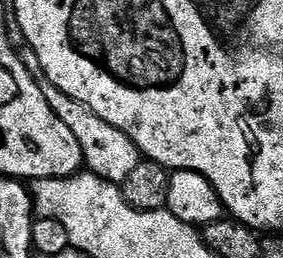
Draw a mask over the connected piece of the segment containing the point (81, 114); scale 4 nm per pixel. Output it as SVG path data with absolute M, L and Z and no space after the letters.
M26 46L21 49L20 55L28 74L32 74L34 81L42 85L42 93L48 106L57 114L60 122L64 122L64 126L68 126L68 130L72 130L72 134L76 134L76 142L80 142L85 167L95 176L99 176L101 180L120 182L124 178L128 178L128 174L132 174L132 170L136 170L140 159L140 153L132 142L132 138L128 138L128 134L116 130L116 126L104 122L104 118L100 118L88 106L76 102L71 96L64 94L64 90L56 87L48 78L48 74L44 74L44 66L40 66L40 57L36 54L36 50Z

